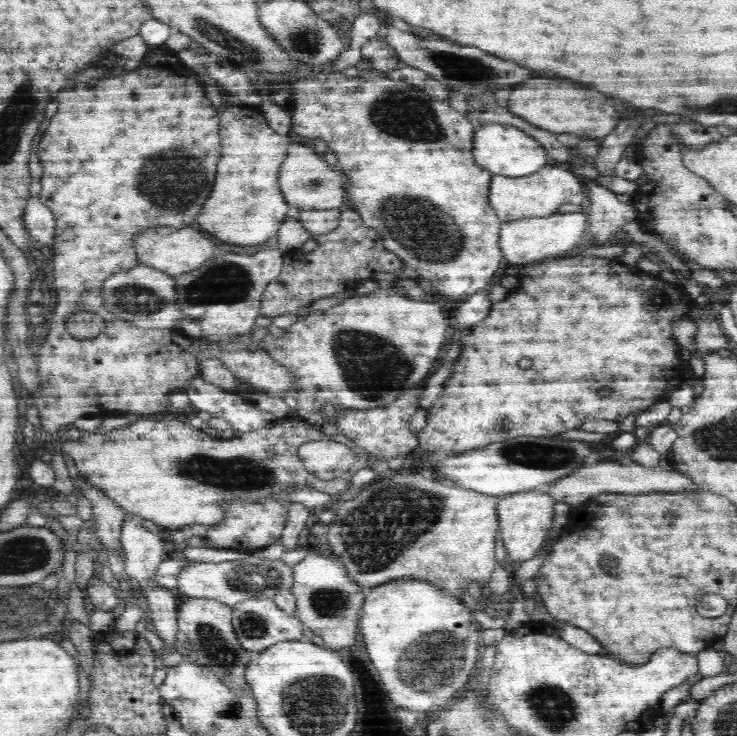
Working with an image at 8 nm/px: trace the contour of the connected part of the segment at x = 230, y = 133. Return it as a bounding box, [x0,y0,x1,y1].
[196,105,292,247]

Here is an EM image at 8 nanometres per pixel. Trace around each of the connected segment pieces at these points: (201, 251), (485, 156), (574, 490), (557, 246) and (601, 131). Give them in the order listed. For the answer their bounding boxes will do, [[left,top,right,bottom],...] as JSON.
[[131,226,214,276],[471,123,553,178],[547,461,698,506],[498,212,588,264],[507,78,620,141]]

